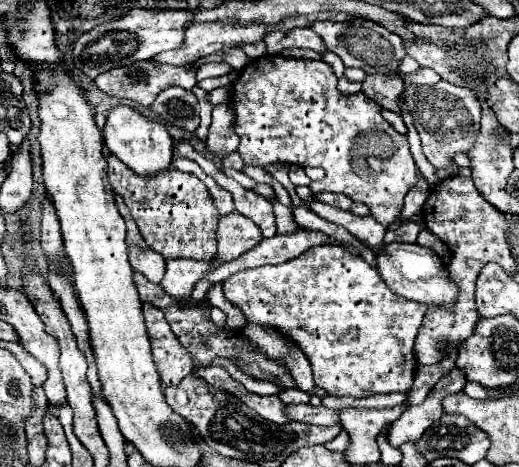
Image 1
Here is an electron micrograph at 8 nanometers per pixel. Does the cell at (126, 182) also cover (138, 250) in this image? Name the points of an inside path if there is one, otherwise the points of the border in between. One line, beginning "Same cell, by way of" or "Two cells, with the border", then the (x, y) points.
Two cells, with the border (115, 194), (122, 196), (146, 245), (156, 251), (156, 253), (160, 253), (167, 260)

